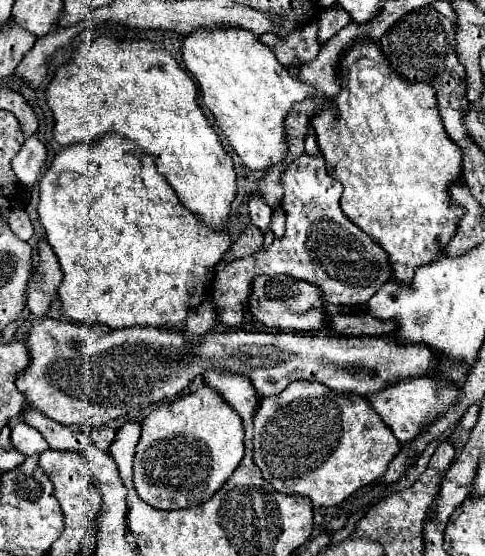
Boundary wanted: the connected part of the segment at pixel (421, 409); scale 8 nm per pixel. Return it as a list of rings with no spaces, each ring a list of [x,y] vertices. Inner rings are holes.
[[[405,378],[401,382],[393,382],[389,386],[385,386],[383,390],[365,396],[369,406],[383,418],[383,422],[387,424],[387,428],[393,432],[393,436],[401,442],[401,444],[409,444],[413,438],[417,438],[425,426],[431,426],[443,412],[447,412],[449,408],[453,408],[457,404],[461,388],[449,388],[445,384],[441,384],[441,388],[437,388],[437,382],[431,382],[431,378]]]

